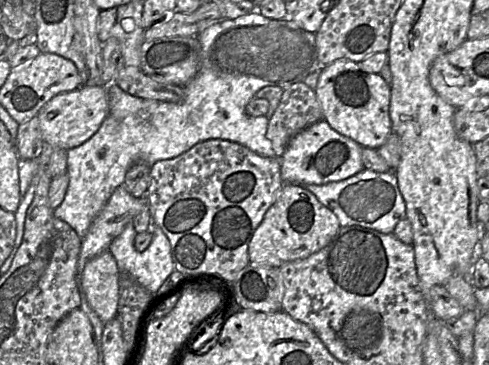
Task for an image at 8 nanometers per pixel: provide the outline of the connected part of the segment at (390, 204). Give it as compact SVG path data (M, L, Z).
M364 168L359 173L342 181L324 185L302 184L301 186L315 195L324 206L336 215L341 227L361 226L383 234L393 234L397 223L406 218L405 201L398 187L397 177L393 170L385 173L377 173Z

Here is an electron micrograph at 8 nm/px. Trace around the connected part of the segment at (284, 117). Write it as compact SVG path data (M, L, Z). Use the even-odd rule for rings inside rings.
M303 81L283 89L266 133L276 157L282 157L296 134L320 120L323 120L323 112L313 89Z

